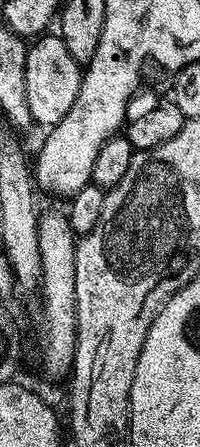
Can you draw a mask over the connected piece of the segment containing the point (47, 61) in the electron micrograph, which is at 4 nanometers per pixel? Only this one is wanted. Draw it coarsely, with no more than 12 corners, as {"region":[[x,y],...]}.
{"region":[[55,33],[26,56],[37,126],[57,126],[80,92],[81,63]]}

